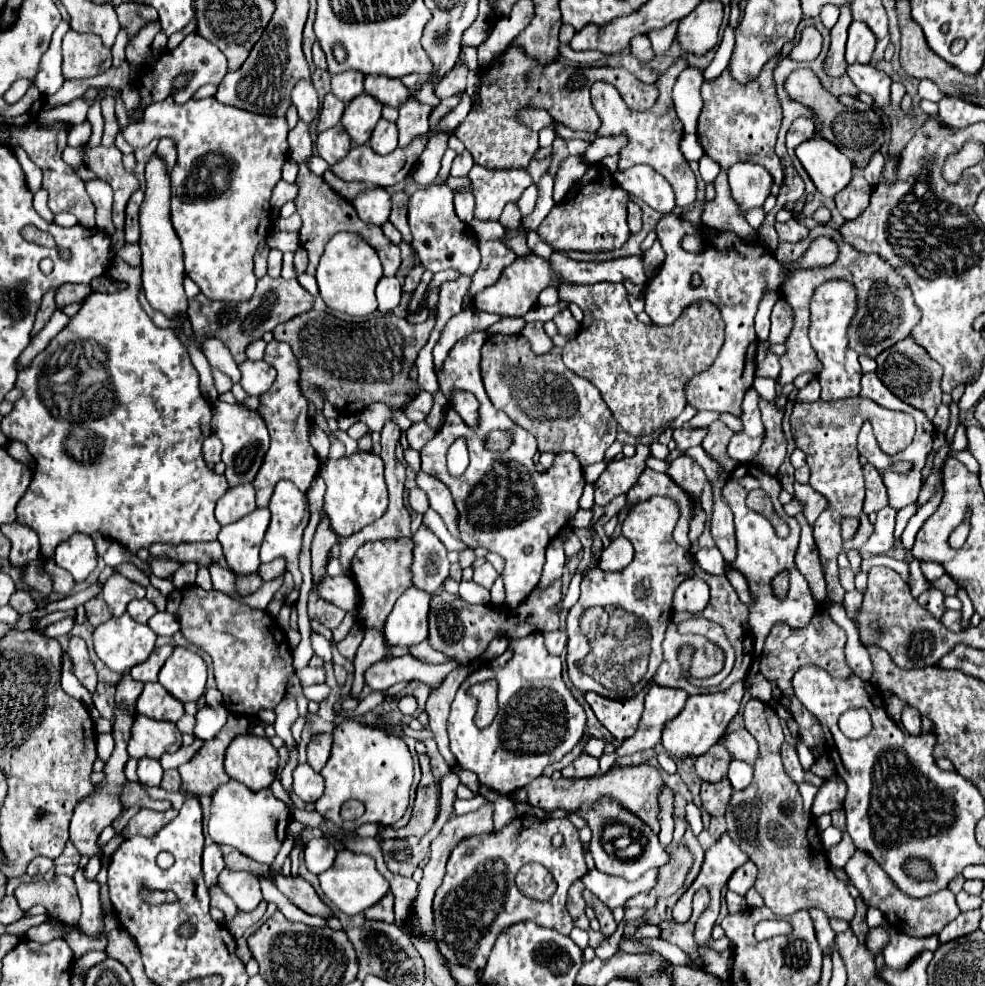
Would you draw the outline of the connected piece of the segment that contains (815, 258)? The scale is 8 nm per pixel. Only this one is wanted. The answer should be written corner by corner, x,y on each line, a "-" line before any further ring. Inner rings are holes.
819,236
811,242
811,246
805,250
805,254
801,258
795,260
795,270
799,268
825,268
835,264
839,258
839,246
827,238
827,236

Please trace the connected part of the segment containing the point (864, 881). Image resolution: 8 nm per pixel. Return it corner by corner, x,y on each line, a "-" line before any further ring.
855,850
855,854
845,864
845,872
849,874
855,888
861,892
863,900
869,906
879,908
883,912
883,916
891,922
891,926
903,934
909,934
915,938
935,936
951,920
955,920
961,912
959,906
955,904
955,894
951,890
943,890
943,892
931,894
927,898
911,898
911,896
899,892
899,888
895,888
895,884
891,884
891,878
879,868
879,864
875,864
875,860
871,860
871,856
867,856
867,852

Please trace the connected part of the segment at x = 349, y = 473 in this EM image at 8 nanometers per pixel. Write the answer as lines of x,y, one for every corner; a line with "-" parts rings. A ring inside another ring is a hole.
361,452
345,456
341,460
329,460
327,470
321,472
321,478
327,484
325,512
331,520
331,528
339,536
351,536
385,513
389,498
387,485
383,480
381,456
373,452

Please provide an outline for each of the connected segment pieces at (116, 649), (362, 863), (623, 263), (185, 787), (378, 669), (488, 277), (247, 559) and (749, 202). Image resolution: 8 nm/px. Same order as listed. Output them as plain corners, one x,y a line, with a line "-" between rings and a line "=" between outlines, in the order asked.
123,614
119,618
111,618
107,622
103,622
101,626
95,628
93,632
93,644
95,644
95,654
101,658
101,662
111,668
113,672
125,674
129,672
135,664
141,664
149,658
149,654
155,648
155,632
147,626
147,624
139,624
135,620
131,620
129,614
=
341,850
337,852
335,864
325,870
323,874
319,874
319,882
321,882
321,890
323,894
345,914
359,914
365,908
369,908
371,904
375,904
377,900
383,898
383,894
389,890
387,880
377,872
375,868
375,860
367,854
357,854
351,850
=
553,252
551,262
563,282
569,284
595,284
595,282
633,282
645,286
647,276
639,256
627,256
605,262
579,262
565,252
=
229,716
221,732
213,740
203,742
201,750
187,764
179,768
179,774
183,778
181,790
191,794
201,794
201,796
213,796
215,788
227,784
231,778
223,768
225,750
235,736
247,732
249,732
247,718
=
399,656
393,660
381,660
375,662
367,672
365,672
365,682
373,690
385,692
389,686
403,682
403,680
421,680
430,688
441,686
443,678
462,665
457,661
445,662
439,666
433,664
423,664
413,656
=
487,240
487,242
479,242
479,250
481,250
481,266
477,268
475,276
471,278
471,294
467,294
467,298
463,300
463,308
467,308
471,302
469,298
475,296
475,292
495,284
495,280
499,278
499,274
503,272
505,266
513,264
517,254
503,242
503,240
=
257,508
241,520
221,526
217,540
223,546
229,568
235,574
251,574
259,568
259,546
271,520
269,508
=
741,162
729,168
729,184
741,216
747,216
749,210
763,206
765,198
771,194
773,178
759,164

